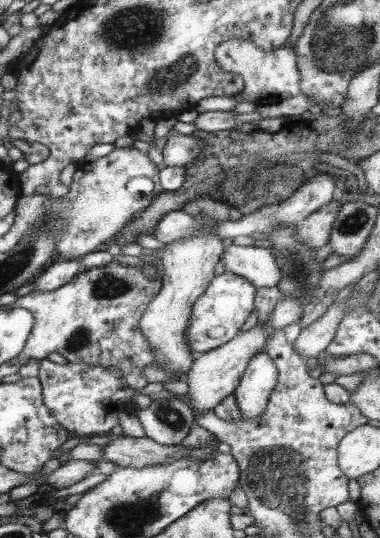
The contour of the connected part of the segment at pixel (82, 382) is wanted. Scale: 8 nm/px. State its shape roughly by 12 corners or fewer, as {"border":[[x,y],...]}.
{"border":[[40,360],[44,403],[74,436],[108,435],[138,390],[98,362]]}

